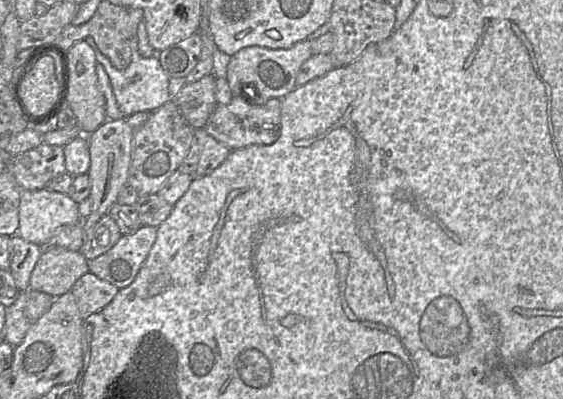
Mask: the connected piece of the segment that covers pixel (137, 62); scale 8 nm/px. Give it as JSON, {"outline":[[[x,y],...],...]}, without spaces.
{"outline":[[[92,37],[85,38],[85,41],[94,50],[97,62],[102,64],[104,67],[110,79],[119,110],[125,118],[138,112],[152,111],[169,100],[174,99],[169,94],[168,85],[170,77],[165,73],[161,66],[159,54],[158,56],[148,58],[142,57],[138,52],[137,37],[133,37],[133,39],[131,39],[131,62],[124,70],[118,70],[111,64],[109,59],[101,53]]]}

